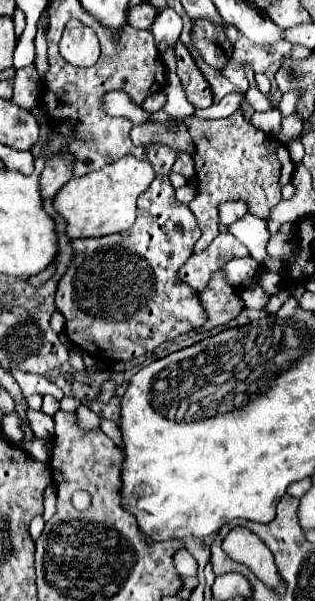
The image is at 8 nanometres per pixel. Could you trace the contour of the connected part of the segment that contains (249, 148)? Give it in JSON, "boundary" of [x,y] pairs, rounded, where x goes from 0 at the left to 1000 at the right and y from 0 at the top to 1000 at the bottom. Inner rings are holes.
{"boundary":[[[749,183],[724,196],[686,200],[648,200],[622,193],[559,200],[559,220],[540,220],[514,206],[444,206],[419,213],[413,230],[432,243],[521,240],[610,260],[629,308],[625,323],[597,343],[641,383],[635,403],[616,409],[622,423],[654,416],[692,393],[692,343],[705,336],[775,333],[787,353],[844,363],[857,346],[895,333],[889,316],[927,300],[927,286],[940,280],[914,260],[908,243],[883,236],[883,230],[851,226],[775,200],[768,183]]]}

